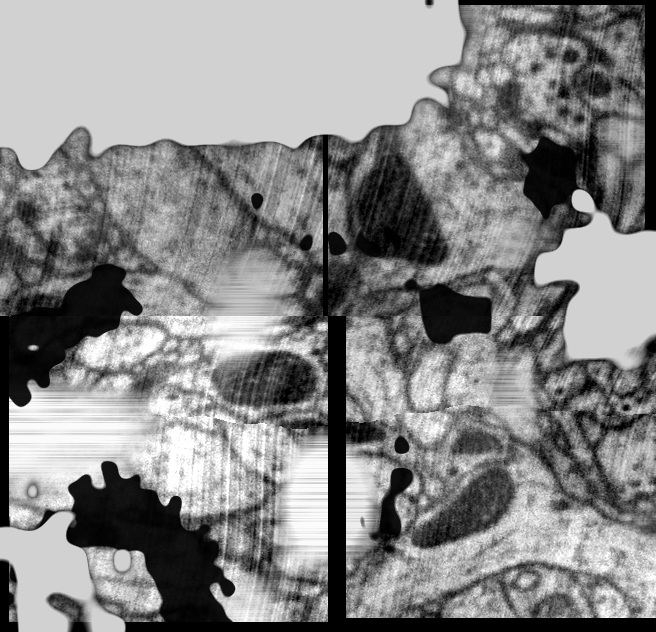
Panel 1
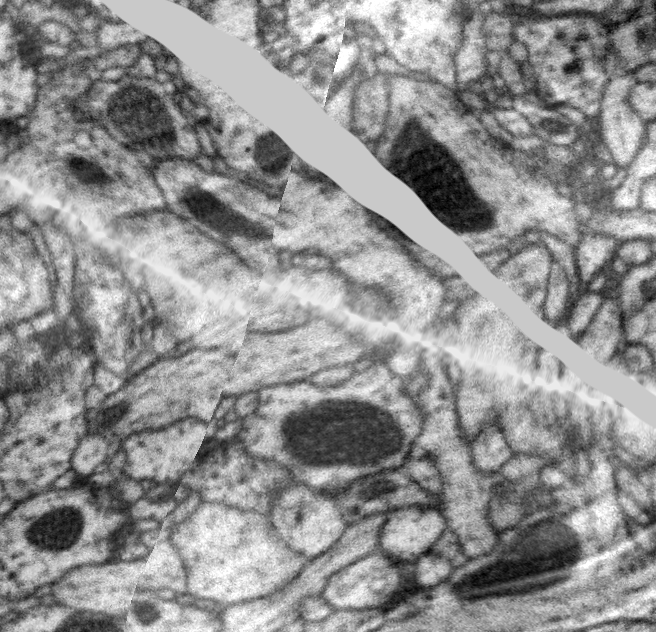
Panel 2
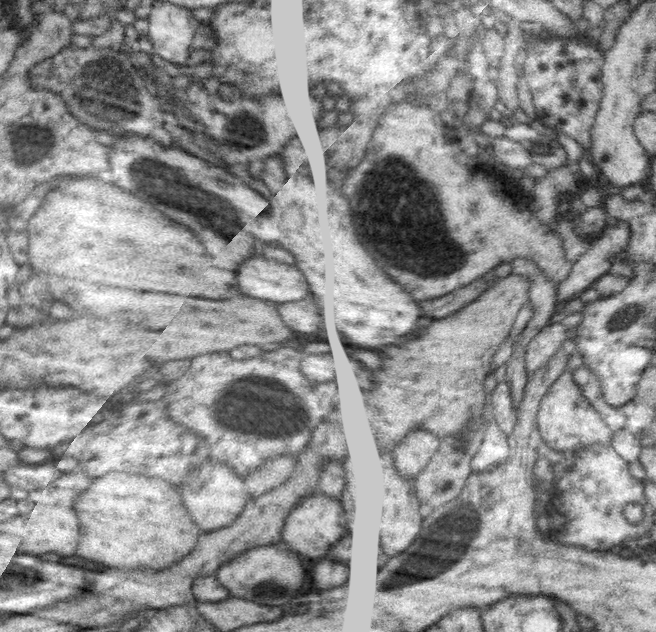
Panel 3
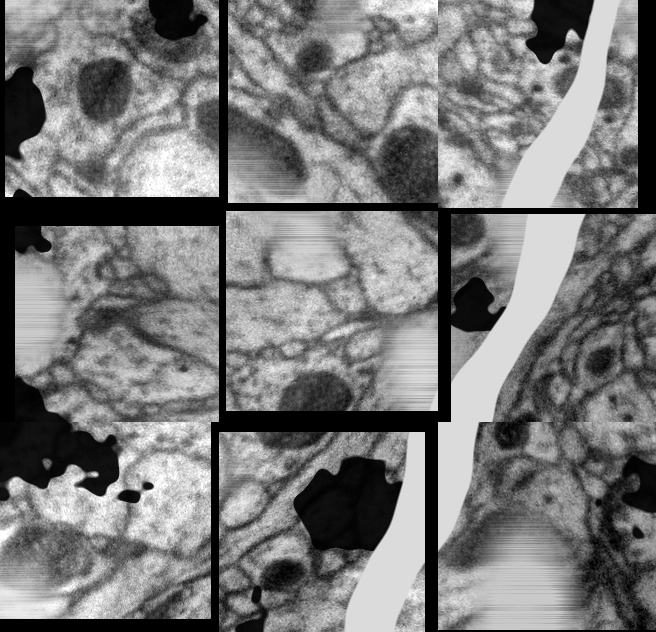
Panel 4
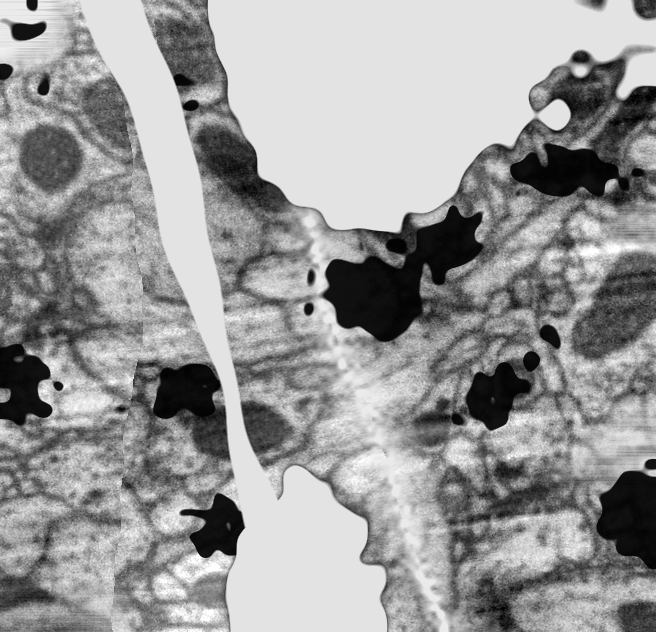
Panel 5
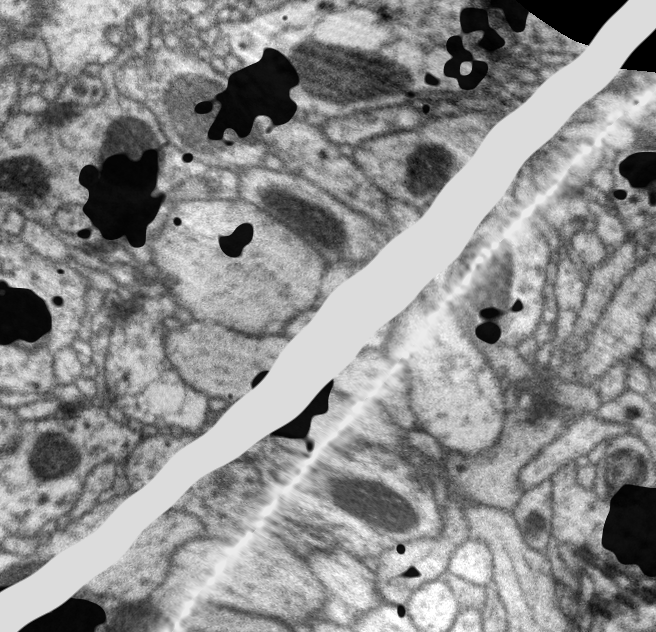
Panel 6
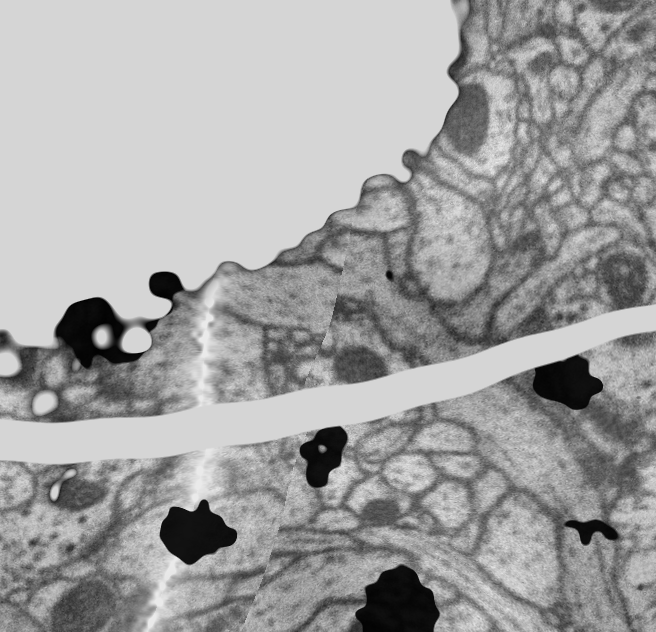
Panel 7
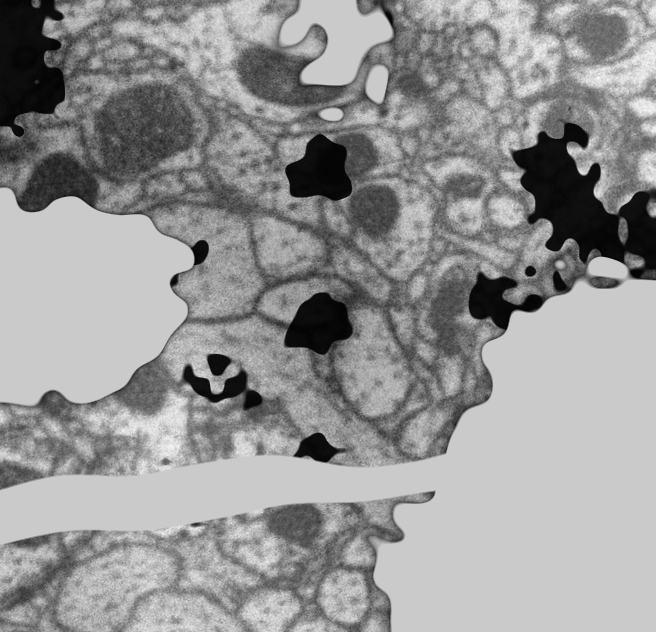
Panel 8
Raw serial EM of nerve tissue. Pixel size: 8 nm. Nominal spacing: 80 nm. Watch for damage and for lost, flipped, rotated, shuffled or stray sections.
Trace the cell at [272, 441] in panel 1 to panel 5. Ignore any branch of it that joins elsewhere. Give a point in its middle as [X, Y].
[175, 517]

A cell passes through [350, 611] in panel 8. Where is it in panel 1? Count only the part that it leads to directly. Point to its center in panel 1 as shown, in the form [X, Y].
[375, 477]

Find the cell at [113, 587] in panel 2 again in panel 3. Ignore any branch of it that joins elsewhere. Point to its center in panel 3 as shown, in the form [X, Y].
[43, 520]

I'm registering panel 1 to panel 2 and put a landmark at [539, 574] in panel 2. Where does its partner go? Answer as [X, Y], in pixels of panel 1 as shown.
[478, 516]

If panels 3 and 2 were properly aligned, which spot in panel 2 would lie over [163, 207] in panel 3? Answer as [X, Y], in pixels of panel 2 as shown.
[219, 237]

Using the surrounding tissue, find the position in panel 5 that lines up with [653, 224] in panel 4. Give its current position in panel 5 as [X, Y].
[547, 237]

